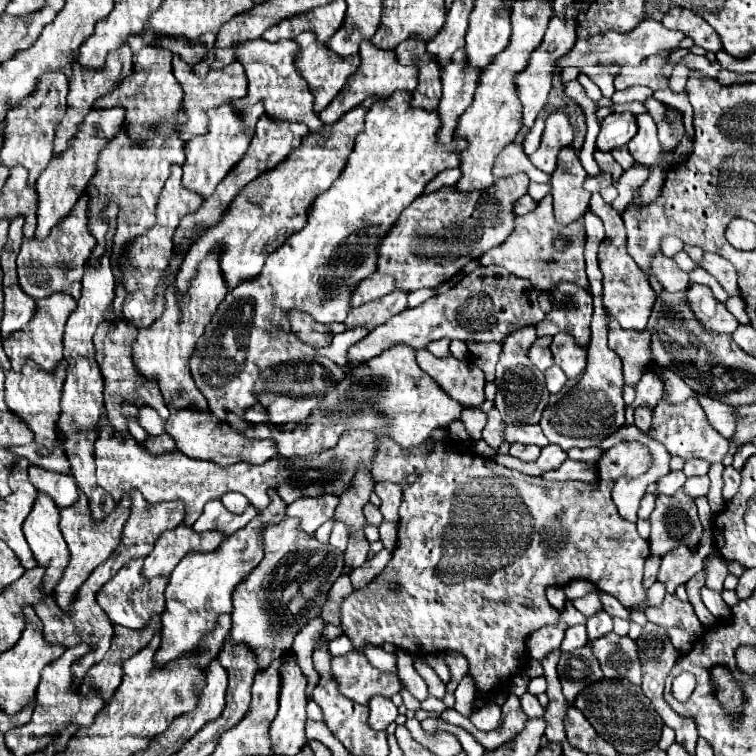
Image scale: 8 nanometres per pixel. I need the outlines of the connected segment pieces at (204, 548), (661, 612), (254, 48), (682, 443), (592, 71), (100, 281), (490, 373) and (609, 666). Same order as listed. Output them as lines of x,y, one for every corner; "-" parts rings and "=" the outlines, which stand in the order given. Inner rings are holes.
186,524
166,530
156,540
154,550
144,558
142,574
144,578
168,576
174,566
186,556
186,552
212,552
220,546
222,538
224,534
218,530
198,534
=
666,594
660,608
646,610
646,616
650,622
660,624
664,628
672,628
672,626
682,628
688,634
692,634
692,638
700,636
700,632
702,632
702,624
694,614
692,604
684,604
684,602
676,600
676,596
672,596
672,594
=
264,38
246,40
232,46
236,50
236,60
244,66
248,76
248,94
232,104
240,108
256,102
264,102
266,114
276,120
292,120
292,122
304,122
312,132
316,132
322,122
318,114
314,112
314,96
308,88
308,82
300,76
296,70
296,56
300,46
294,40
282,40
282,42
268,42
=
690,398
682,404
666,404
664,400
660,400
660,404
654,408
650,436
654,440
658,440
660,444
664,444
672,456
680,456
684,460
702,458
710,464
722,462
722,458
726,456
728,446
730,446
730,442
718,430
714,430
710,426
702,406
694,398
=
594,64
594,66
586,66
584,68
584,74
588,74
592,78
592,82
596,82
602,90
602,94
606,98
610,98
616,88
614,88
614,78
618,74
620,66
618,64
610,64
610,66
600,66
600,64
=
104,252
98,258
98,266
92,266
86,262
86,272
82,278
82,296
78,298
76,310
68,316
66,328
64,328
64,358
68,360
66,368
66,380
62,388
62,414
58,420
58,430
64,438
62,446
66,450
66,456
72,464
72,476
78,482
78,488
88,496
90,500
90,510
96,520
106,518
114,510
114,500
112,496
96,484
96,466
94,466
94,440
96,440
96,426
100,418
100,410
104,408
104,378
100,372
100,366
94,358
94,344
92,336
96,328
104,322
104,312
114,300
114,274
110,266
110,254
=
496,342
473,343
472,347
482,348
478,356
474,356
473,364
478,363
478,367
484,372
485,381
493,382
495,379
495,369
501,353
501,345
=
610,632
592,642
592,652
600,662
606,678
626,678
632,684
640,686
640,658
636,642
632,642
632,638
622,638

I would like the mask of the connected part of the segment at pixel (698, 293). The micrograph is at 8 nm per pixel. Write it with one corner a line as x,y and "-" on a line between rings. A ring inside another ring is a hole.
692,284
688,288
688,306
706,330
718,334
732,334
738,328
738,320
726,310
722,302
712,296
712,290
708,290
708,286

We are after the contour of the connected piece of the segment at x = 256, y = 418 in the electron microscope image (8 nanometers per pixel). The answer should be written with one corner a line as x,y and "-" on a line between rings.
250,406
250,408
246,408
244,410
244,416
242,416
242,420
244,422
248,422
248,424
256,424
256,422
266,422
266,418
264,418
264,412
260,410
260,406

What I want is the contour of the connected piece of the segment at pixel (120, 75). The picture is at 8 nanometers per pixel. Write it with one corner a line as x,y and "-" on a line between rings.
124,44
112,52
108,52
106,64
100,70
86,70
82,68
78,62
72,64
72,74
68,78
70,84
70,92
68,92
68,108
66,108
66,116
62,118
62,122
56,128
56,140
54,140
54,154
60,154
62,150
68,148
68,142
72,140
72,134
76,134
78,124
84,120
86,112
92,108
94,96
104,96
108,94
108,90
112,90
112,86
116,86
120,80
124,80
128,74
132,74
132,50

